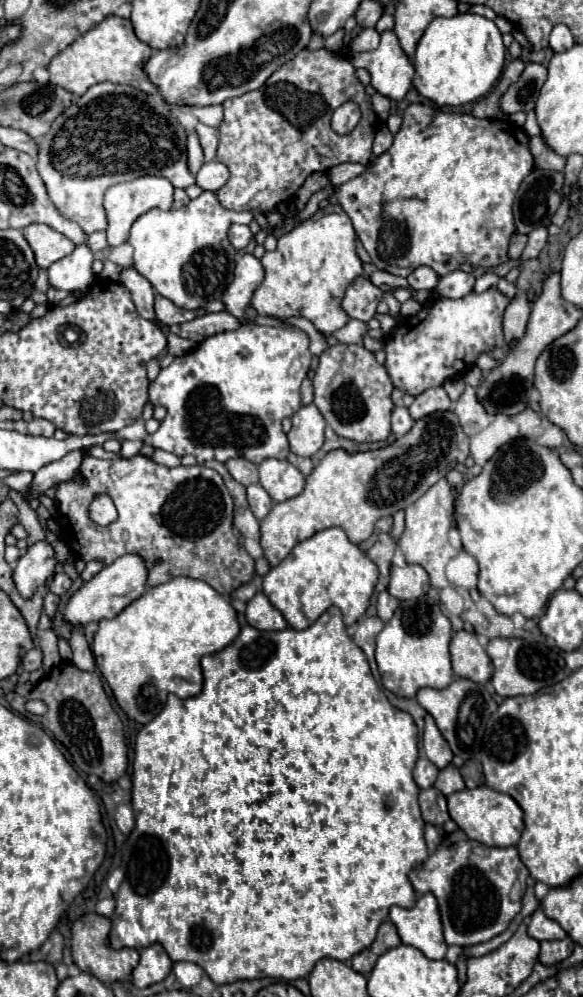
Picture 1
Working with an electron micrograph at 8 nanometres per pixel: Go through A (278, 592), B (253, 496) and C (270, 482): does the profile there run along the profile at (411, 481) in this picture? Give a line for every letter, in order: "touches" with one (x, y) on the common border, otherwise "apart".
A: touches (312, 536)
B: touches (268, 513)
C: touches (293, 496)

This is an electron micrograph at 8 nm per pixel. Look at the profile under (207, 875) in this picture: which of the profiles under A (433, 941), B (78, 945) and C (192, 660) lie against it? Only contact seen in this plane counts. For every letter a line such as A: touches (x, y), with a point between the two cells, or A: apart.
A: touches (401, 907)
B: touches (112, 945)
C: touches (202, 676)

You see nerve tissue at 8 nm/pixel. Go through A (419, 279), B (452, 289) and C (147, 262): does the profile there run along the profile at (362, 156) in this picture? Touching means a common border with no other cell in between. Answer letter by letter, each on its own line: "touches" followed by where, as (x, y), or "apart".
A: apart
B: apart
C: touches (231, 208)

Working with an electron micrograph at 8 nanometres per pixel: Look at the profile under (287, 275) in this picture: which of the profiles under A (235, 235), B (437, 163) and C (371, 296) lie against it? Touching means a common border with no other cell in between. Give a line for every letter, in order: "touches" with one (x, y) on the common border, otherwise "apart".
A: apart
B: touches (349, 219)
C: touches (344, 297)

